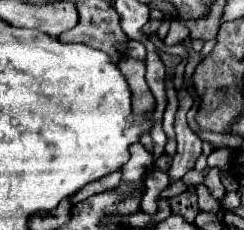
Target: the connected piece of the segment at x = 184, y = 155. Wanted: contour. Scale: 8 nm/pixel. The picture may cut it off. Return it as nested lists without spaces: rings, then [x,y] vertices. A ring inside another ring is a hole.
[[[178,88],[178,112],[176,112],[176,120],[174,120],[174,130],[176,130],[176,140],[178,140],[178,150],[176,156],[172,160],[172,168],[170,168],[170,182],[176,182],[178,178],[182,178],[188,170],[194,168],[196,158],[202,152],[202,140],[190,130],[188,122],[186,122],[186,114],[192,108],[194,100],[190,98],[190,94],[186,92],[186,88]]]

